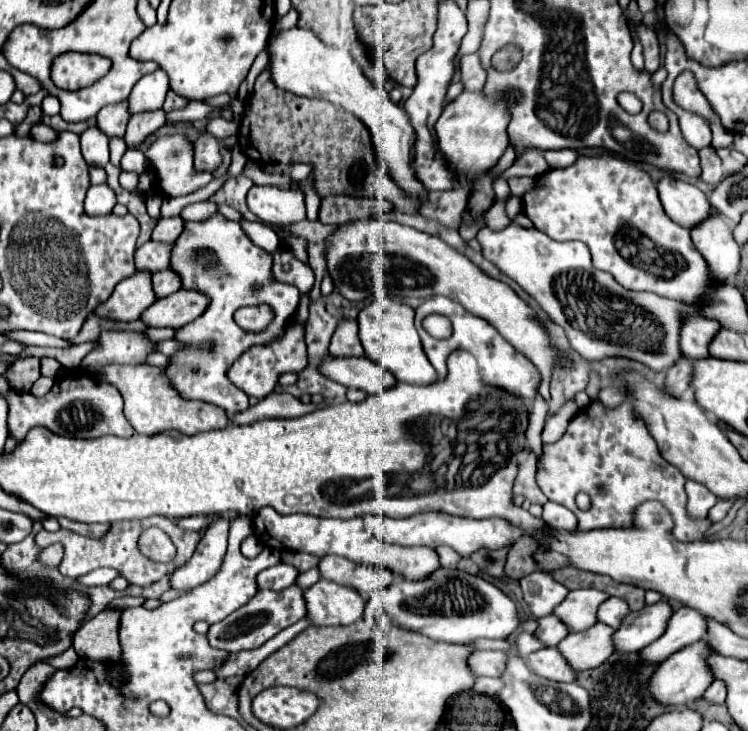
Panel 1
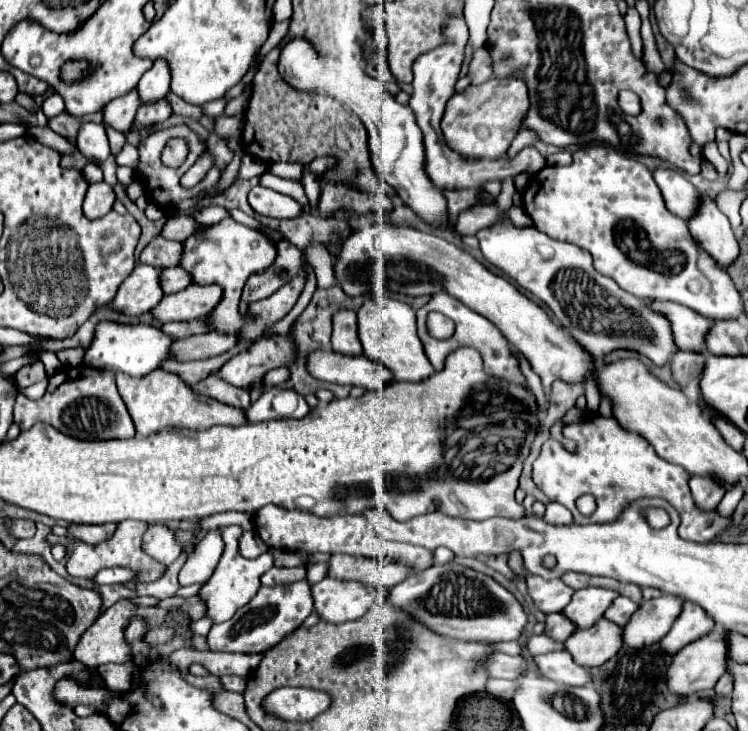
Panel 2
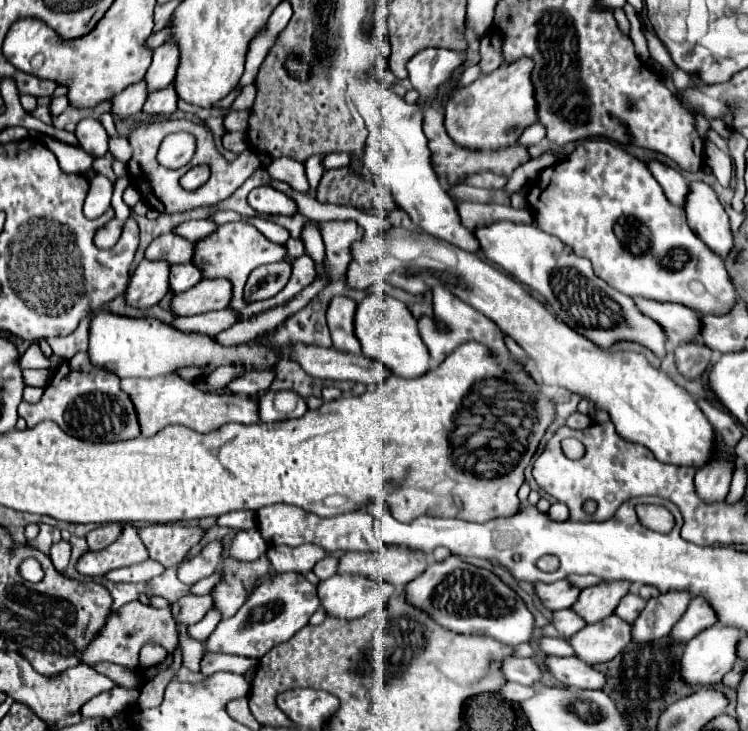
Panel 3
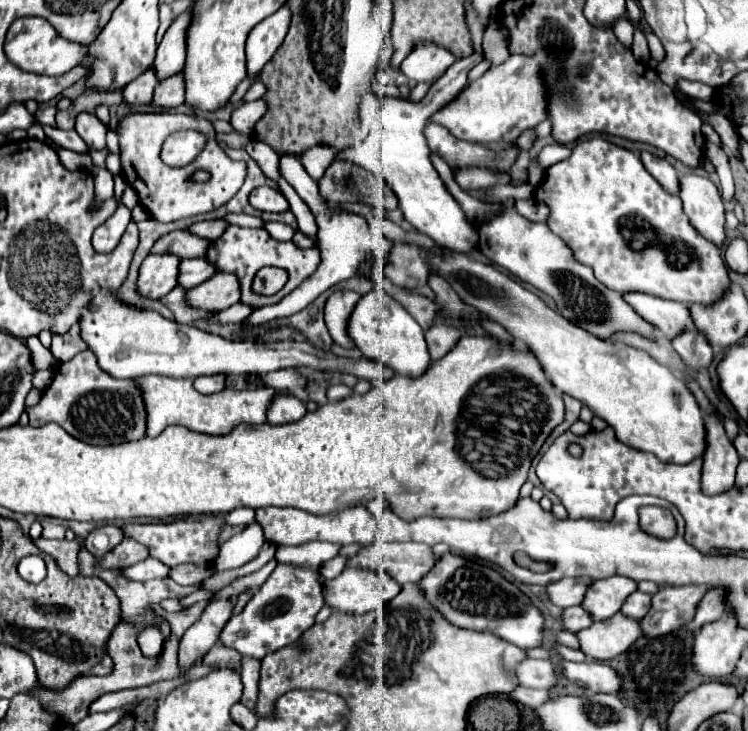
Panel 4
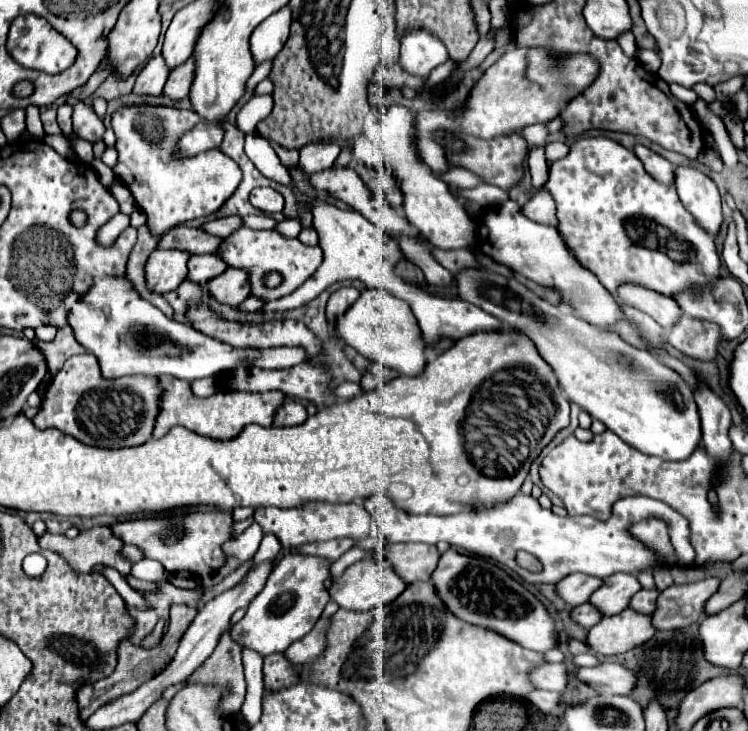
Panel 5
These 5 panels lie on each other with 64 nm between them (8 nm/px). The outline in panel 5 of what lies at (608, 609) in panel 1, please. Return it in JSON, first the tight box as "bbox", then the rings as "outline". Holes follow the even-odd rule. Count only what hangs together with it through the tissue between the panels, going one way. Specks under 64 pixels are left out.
{"bbox":[628,588,660,614],"outline":[[[656,588],[654,590],[640,590],[630,598],[628,608],[634,608],[636,612],[642,612],[642,614],[652,614],[656,608],[656,596],[658,594],[660,592]]]}

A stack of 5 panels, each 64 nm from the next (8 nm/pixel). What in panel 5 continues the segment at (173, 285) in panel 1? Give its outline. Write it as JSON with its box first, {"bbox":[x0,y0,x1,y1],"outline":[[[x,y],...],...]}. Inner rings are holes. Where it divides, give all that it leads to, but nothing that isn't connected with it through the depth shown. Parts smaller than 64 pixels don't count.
{"bbox":[188,254,228,284],"outline":[[[202,254],[202,256],[190,256],[188,260],[188,280],[196,284],[206,284],[214,276],[222,274],[228,266],[216,256],[216,254]]]}

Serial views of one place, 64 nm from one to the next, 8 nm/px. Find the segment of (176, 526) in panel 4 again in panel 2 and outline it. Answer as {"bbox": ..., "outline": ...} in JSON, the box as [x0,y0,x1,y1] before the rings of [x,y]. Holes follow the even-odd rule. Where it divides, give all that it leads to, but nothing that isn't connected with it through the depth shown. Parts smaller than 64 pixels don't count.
{"bbox":[144,524,182,566],"outline":[[[152,524],[144,534],[144,552],[154,560],[170,566],[180,556],[182,548],[166,524]]]}

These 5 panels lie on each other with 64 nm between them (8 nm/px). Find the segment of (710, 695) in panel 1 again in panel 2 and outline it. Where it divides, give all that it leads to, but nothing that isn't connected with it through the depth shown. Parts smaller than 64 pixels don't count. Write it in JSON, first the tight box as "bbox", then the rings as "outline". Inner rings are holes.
{"bbox":[714,674,732,696],"outline":[[[730,674],[720,676],[718,684],[714,686],[714,692],[716,692],[716,696],[730,696],[732,694],[732,678],[730,678]]]}

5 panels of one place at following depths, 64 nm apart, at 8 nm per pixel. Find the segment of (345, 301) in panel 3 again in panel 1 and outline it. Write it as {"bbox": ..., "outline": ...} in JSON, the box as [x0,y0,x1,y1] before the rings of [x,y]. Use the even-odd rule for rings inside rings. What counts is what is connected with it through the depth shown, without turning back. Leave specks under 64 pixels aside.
{"bbox":[330,320,364,358],"outline":[[[342,320],[330,342],[332,358],[348,358],[348,356],[364,356],[362,344],[358,340],[358,324],[354,320]]]}

